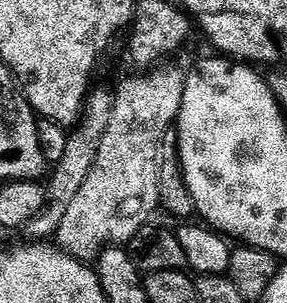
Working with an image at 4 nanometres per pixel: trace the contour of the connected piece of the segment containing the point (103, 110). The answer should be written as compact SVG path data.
M98 90L91 91L82 115L73 129L72 138L68 142L68 150L64 150L64 158L60 158L60 162L53 169L54 177L52 177L53 172L49 177L51 180L50 184L48 183L46 205L42 207L40 214L36 214L36 218L32 218L32 222L28 222L25 226L25 235L30 235L27 237L31 241L46 242L57 237L60 222L64 218L64 214L68 214L68 206L72 206L72 198L76 198L76 193L80 190L80 186L84 186L84 182L96 162L98 143L104 130L108 130L108 122L113 113L114 96L111 93L98 92Z

